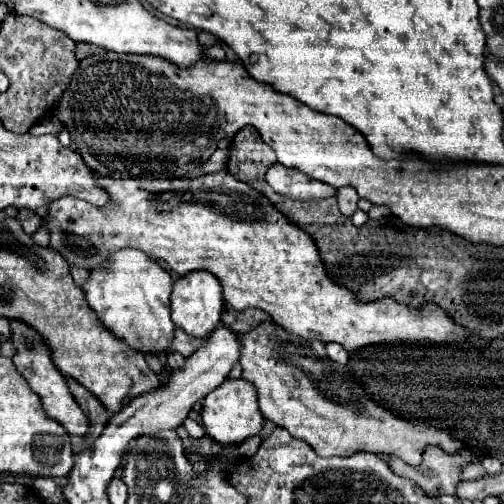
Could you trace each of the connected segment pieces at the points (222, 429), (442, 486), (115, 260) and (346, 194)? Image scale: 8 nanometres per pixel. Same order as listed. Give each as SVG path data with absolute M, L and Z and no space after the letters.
M226 378L224 384L220 384L220 388L214 388L202 400L202 424L210 438L224 444L240 444L244 438L258 434L264 424L264 418L258 410L258 398L254 386L244 378L238 380Z
M428 446L426 456L422 456L420 468L418 466L408 466L396 456L388 456L388 466L398 472L404 478L414 480L424 492L430 496L440 496L440 494L456 494L456 486L460 482L460 468L470 462L472 456L478 456L478 450L460 450L458 454L450 456L438 446Z
M120 250L114 252L106 266L92 270L90 280L84 284L84 294L88 304L96 310L100 320L104 320L104 326L108 326L116 336L124 338L126 344L140 352L168 352L174 324L170 320L170 290L172 290L172 278L166 270L162 270L154 260L148 256L142 256L140 250Z
M342 186L338 190L336 198L338 198L338 204L340 204L340 212L344 216L352 216L354 210L356 210L356 206L358 206L358 200L360 200L358 192L352 186Z

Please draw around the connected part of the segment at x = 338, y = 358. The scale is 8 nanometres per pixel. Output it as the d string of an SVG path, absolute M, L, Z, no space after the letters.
M336 342L326 344L326 354L328 354L330 360L334 360L334 362L338 362L338 364L346 364L346 362L348 362L348 352Z

